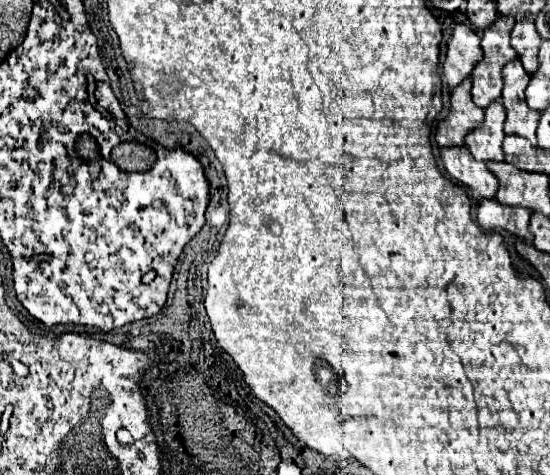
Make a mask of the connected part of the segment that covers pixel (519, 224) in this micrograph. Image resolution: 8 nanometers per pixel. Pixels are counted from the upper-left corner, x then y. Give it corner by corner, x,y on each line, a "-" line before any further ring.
482,198
476,212
476,222
486,230
504,228
512,234
522,236
526,242
532,240
532,232
528,228
526,218
516,218
514,208
506,208
504,204
498,204
498,200
486,200

